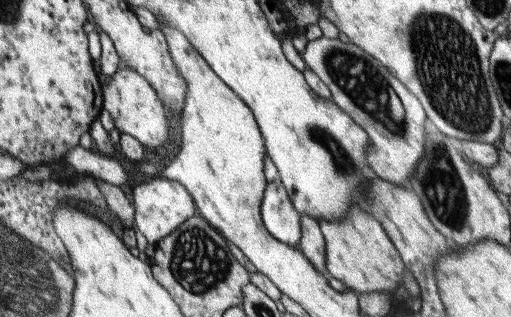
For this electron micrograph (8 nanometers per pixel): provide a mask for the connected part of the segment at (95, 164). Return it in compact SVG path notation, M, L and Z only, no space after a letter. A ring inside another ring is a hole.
M80 145L68 152L63 162L69 162L77 171L101 178L114 186L122 187L128 182L128 174L117 159L91 152Z

